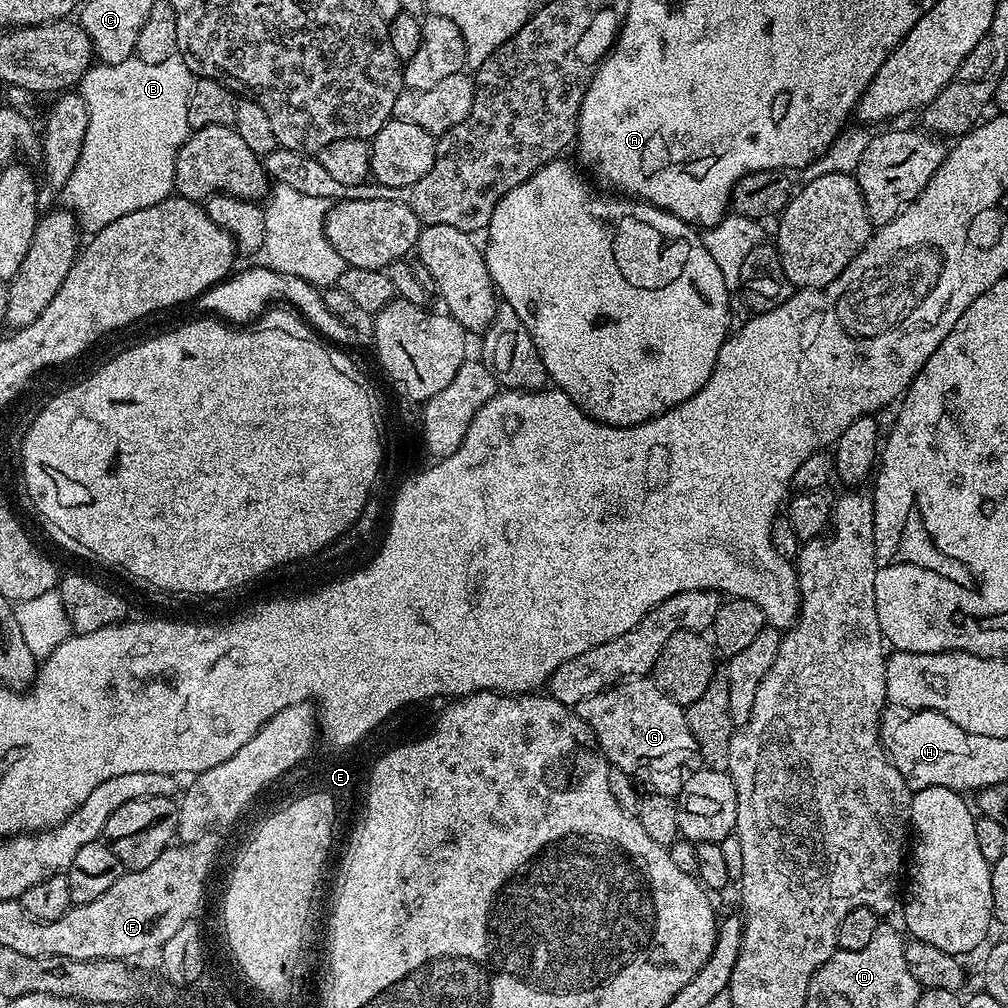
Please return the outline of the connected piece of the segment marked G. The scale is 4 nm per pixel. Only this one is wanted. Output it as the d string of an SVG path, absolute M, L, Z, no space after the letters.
M651 678L625 679L586 698L582 703L575 705L574 710L587 722L588 728L596 737L596 747L600 749L609 765L622 770L643 787L645 784L645 789L663 796L675 797L692 773L701 767L698 742L694 742L694 734L690 734L685 705L674 702L674 698L666 695Z

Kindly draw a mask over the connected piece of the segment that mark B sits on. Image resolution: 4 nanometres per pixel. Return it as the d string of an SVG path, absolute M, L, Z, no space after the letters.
M179 54L157 64L135 58L117 64L97 63L80 79L78 96L85 102L89 122L81 142L77 165L62 189L62 204L76 217L85 233L101 232L110 226L110 222L118 222L118 218L134 214L134 210L154 206L173 195L178 150L190 135L186 118L186 94L190 94L193 79L192 71L186 62L182 62Z

